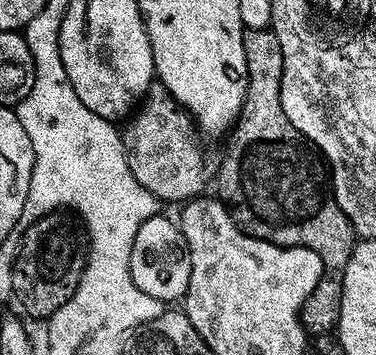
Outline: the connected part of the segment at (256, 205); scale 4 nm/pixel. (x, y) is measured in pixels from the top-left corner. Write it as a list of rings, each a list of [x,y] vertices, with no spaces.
[[[269,28],[266,30],[255,31],[255,38],[259,42],[249,41],[244,48],[244,57],[248,59],[248,87],[244,93],[244,107],[240,110],[240,116],[234,123],[234,129],[231,131],[232,139],[228,142],[228,151],[224,154],[224,159],[220,162],[220,171],[216,174],[216,191],[215,197],[228,207],[228,213],[232,216],[232,221],[244,231],[254,238],[260,238],[264,242],[273,242],[276,246],[301,246],[302,248],[310,248],[314,252],[318,252],[318,256],[324,265],[324,273],[320,278],[320,283],[314,288],[314,292],[309,294],[308,299],[302,304],[300,309],[300,323],[304,325],[305,331],[312,336],[328,336],[333,333],[340,319],[340,309],[342,308],[342,296],[340,295],[340,287],[344,284],[344,269],[350,260],[352,250],[358,241],[358,235],[352,228],[352,221],[340,211],[338,200],[328,198],[328,194],[320,194],[320,166],[317,165],[316,155],[309,149],[308,144],[304,142],[303,136],[296,134],[296,130],[285,121],[284,114],[280,110],[278,102],[277,81],[282,76],[282,58],[281,44],[275,33]]]

